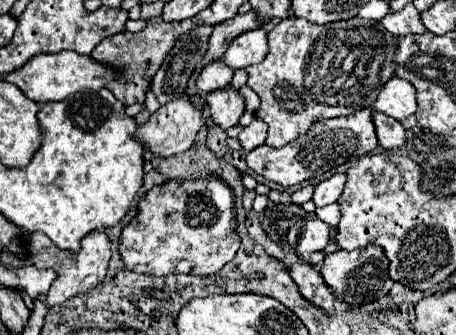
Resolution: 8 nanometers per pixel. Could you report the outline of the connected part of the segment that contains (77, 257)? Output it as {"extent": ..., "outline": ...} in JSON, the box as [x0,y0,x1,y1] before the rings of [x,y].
{"extent":[22,231,110,305],"outline":[[[94,231],[88,233],[82,239],[82,249],[78,253],[70,253],[70,251],[62,251],[56,245],[52,245],[52,241],[48,237],[44,237],[42,233],[24,233],[22,235],[22,245],[26,255],[28,265],[34,265],[38,269],[54,269],[58,273],[48,297],[46,297],[46,305],[60,305],[66,299],[90,291],[96,285],[100,285],[106,277],[106,269],[108,269],[108,261],[110,261],[110,239],[106,237],[104,231]]]}

